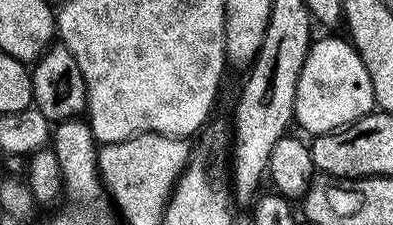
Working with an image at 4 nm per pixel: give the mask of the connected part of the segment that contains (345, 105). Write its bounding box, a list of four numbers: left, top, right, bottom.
[294,37,375,136]

